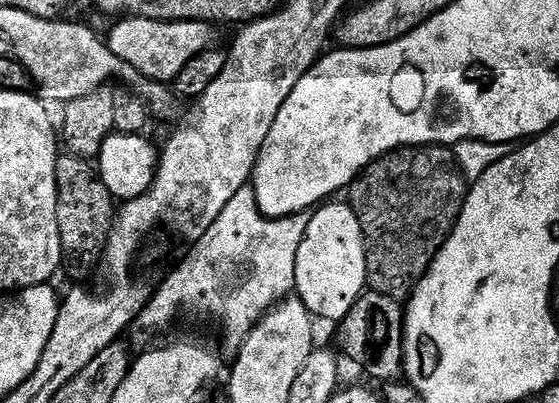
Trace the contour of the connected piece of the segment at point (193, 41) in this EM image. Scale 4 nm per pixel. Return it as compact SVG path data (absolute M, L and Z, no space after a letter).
M142 16L121 18L107 35L109 49L149 80L171 82L200 52L214 43L214 29L203 22L163 22Z

